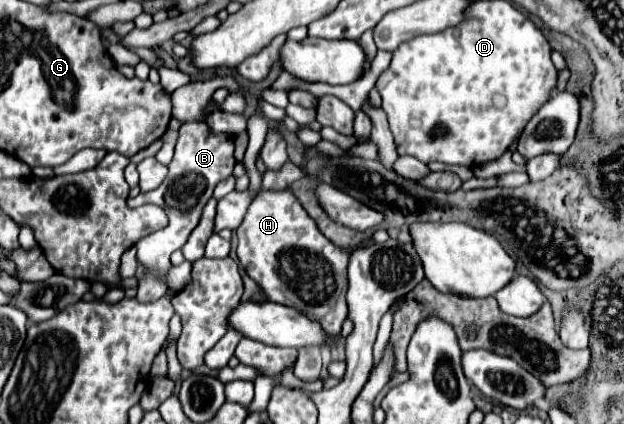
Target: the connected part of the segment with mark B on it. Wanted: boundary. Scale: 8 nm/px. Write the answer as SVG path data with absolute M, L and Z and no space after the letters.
M205 121L201 123L185 123L179 129L179 141L175 147L175 157L169 163L169 175L165 181L149 193L141 193L134 198L128 198L127 205L136 208L145 204L161 205L169 217L169 225L157 233L151 233L143 237L135 247L137 247L137 259L145 267L145 274L139 281L139 301L157 301L159 297L165 295L167 285L162 280L167 271L171 269L171 253L181 249L189 237L189 233L195 229L199 223L201 211L207 205L207 201L213 195L213 189L219 181L227 179L233 173L235 167L235 157L233 157L233 137L229 133L215 133L209 129Z

